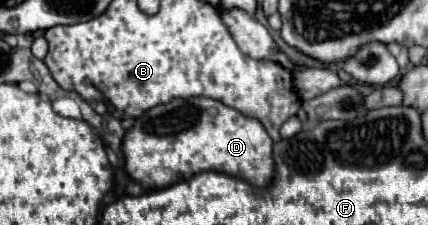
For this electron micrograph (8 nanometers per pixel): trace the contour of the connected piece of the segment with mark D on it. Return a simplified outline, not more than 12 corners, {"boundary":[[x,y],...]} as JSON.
{"boundary":[[207,97],[145,111],[123,139],[145,189],[203,171],[275,175],[255,117]]}

